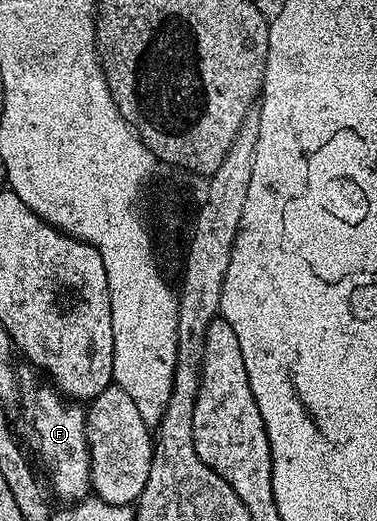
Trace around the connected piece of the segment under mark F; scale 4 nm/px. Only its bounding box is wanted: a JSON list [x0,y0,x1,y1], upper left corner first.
[20,372,92,503]

